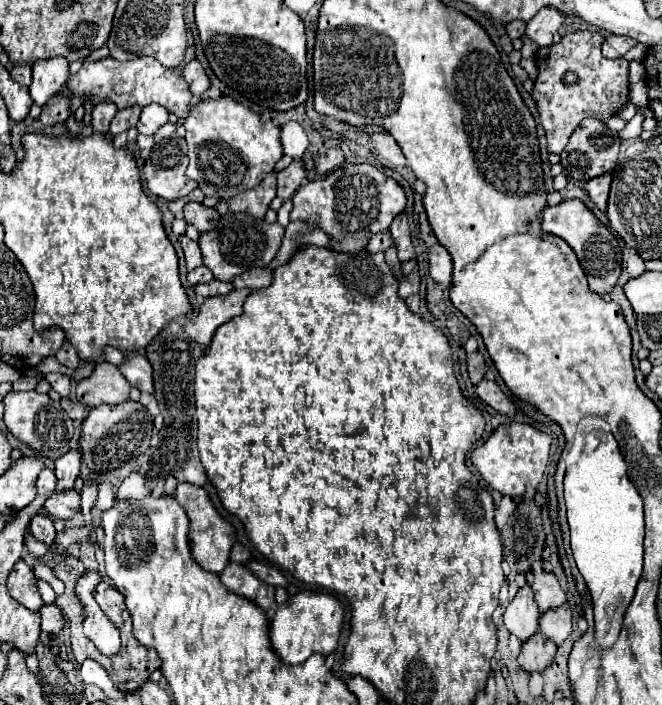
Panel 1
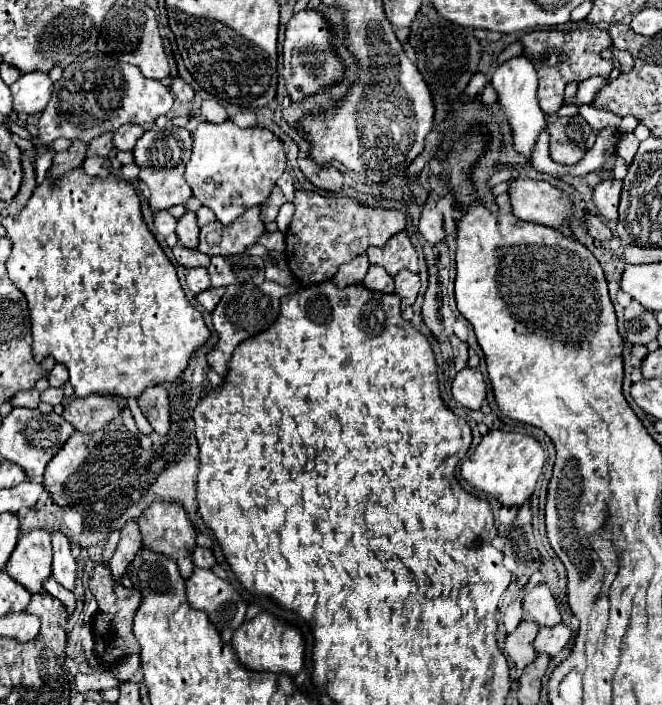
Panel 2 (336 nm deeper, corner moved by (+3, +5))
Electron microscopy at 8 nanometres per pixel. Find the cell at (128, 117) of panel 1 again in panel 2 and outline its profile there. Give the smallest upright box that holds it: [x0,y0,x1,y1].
[87,133,113,157]

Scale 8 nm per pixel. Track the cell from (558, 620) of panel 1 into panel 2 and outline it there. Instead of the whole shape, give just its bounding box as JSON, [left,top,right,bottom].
[535,623,571,657]

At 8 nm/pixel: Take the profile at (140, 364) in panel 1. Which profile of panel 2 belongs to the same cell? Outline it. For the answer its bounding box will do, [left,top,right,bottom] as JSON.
[139,385,171,435]

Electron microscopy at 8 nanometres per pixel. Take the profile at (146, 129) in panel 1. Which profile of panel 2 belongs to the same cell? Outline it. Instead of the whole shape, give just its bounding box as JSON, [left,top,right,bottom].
[113,125,145,151]

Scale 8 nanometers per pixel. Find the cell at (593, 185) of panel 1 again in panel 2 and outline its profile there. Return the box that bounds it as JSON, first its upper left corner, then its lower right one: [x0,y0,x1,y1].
[593,179,623,221]

